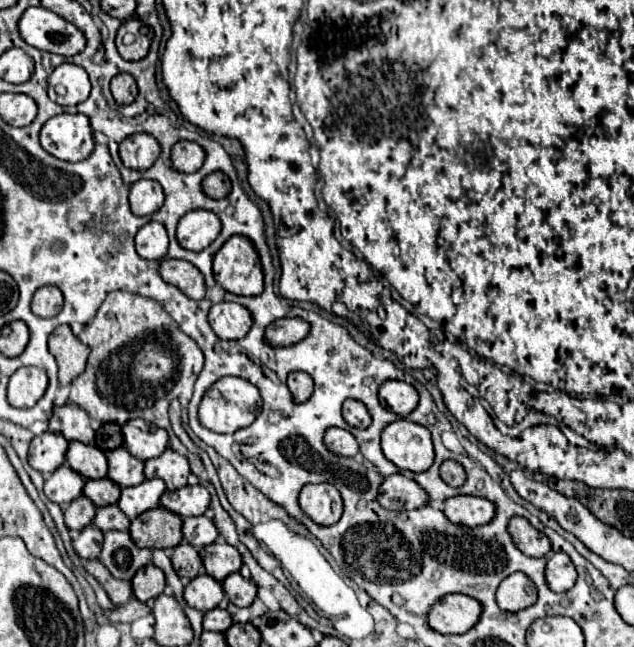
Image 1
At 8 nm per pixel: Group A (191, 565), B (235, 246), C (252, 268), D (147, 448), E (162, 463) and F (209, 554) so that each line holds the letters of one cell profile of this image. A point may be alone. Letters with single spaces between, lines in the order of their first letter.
A
B C
D
E
F

